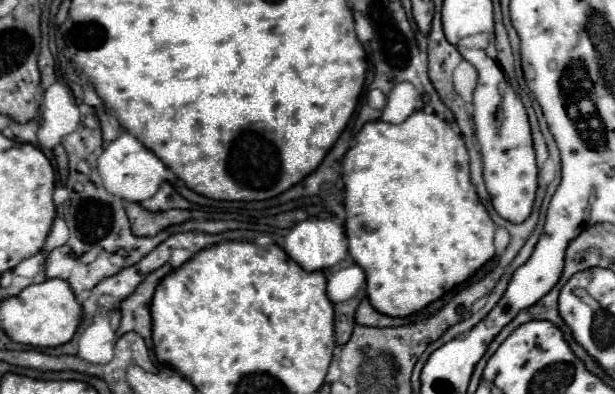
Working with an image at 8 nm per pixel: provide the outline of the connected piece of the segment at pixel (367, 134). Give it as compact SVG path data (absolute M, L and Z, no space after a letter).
M422 110L402 124L368 122L342 160L348 252L366 274L370 304L386 316L406 318L442 298L494 258L494 222L470 182L466 146L446 120Z

